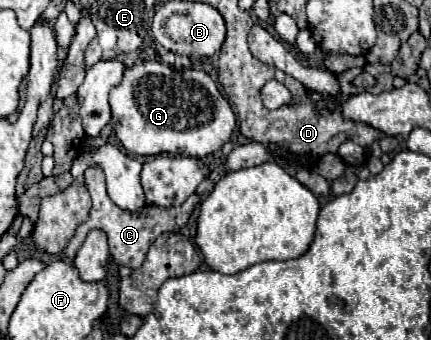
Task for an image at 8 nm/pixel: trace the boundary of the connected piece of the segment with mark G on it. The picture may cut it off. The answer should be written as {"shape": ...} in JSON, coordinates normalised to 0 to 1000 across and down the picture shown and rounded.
{"shape":[[[323,182],[295,200],[285,241],[258,265],[253,300],[262,324],[258,371],[276,418],[318,459],[355,459],[383,447],[471,465],[480,453],[513,441],[513,429],[536,406],[536,388],[545,376],[545,335],[480,212],[471,206],[411,212],[383,182]]]}

